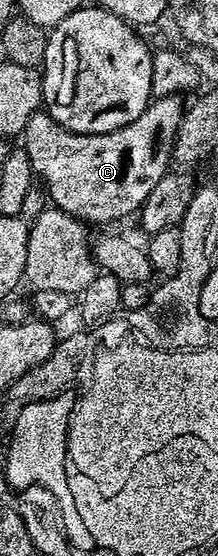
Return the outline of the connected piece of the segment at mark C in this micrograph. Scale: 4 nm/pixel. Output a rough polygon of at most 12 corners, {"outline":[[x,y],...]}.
{"outline":[[183,103],[76,135],[40,109],[23,149],[86,225],[140,212],[170,174]]}

